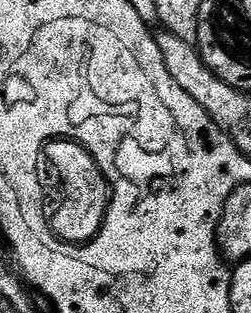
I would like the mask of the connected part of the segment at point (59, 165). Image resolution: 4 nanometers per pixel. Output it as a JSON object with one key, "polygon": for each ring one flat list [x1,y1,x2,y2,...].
{"polygon":[[54,134,50,138,44,138,44,144,40,146,40,150,48,150,48,156,56,164,56,172,60,174,60,180,64,180,68,186,64,200,52,200,54,204,50,204,50,206,58,206,56,218,59,221,62,241,64,236,66,240,88,238,96,230,102,210,112,210,114,193,109,175,104,173,105,166,102,166,102,162,96,162,96,155,92,152,90,142,70,134]]}

